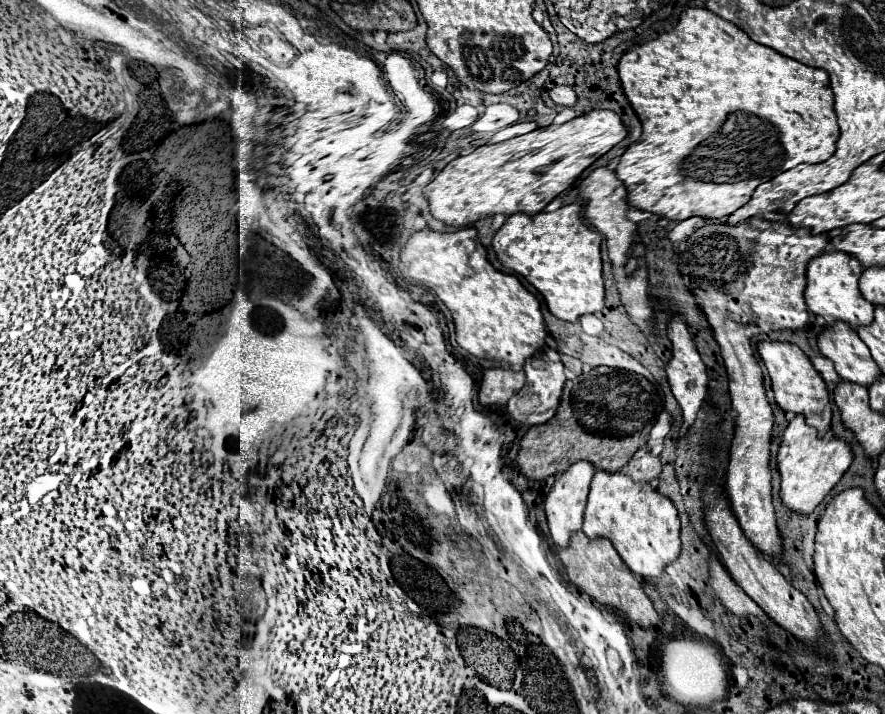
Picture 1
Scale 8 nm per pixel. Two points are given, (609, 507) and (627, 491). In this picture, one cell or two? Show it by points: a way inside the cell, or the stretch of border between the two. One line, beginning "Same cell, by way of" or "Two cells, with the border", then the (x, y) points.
Same cell, by way of (618, 499)

